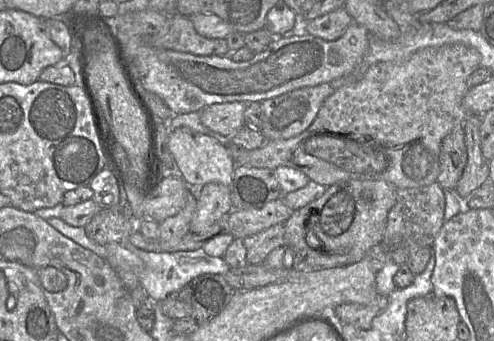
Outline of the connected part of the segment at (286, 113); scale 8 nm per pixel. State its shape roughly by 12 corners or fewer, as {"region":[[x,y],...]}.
{"region":[[330,83],[262,101],[260,132],[289,139],[313,123]]}

